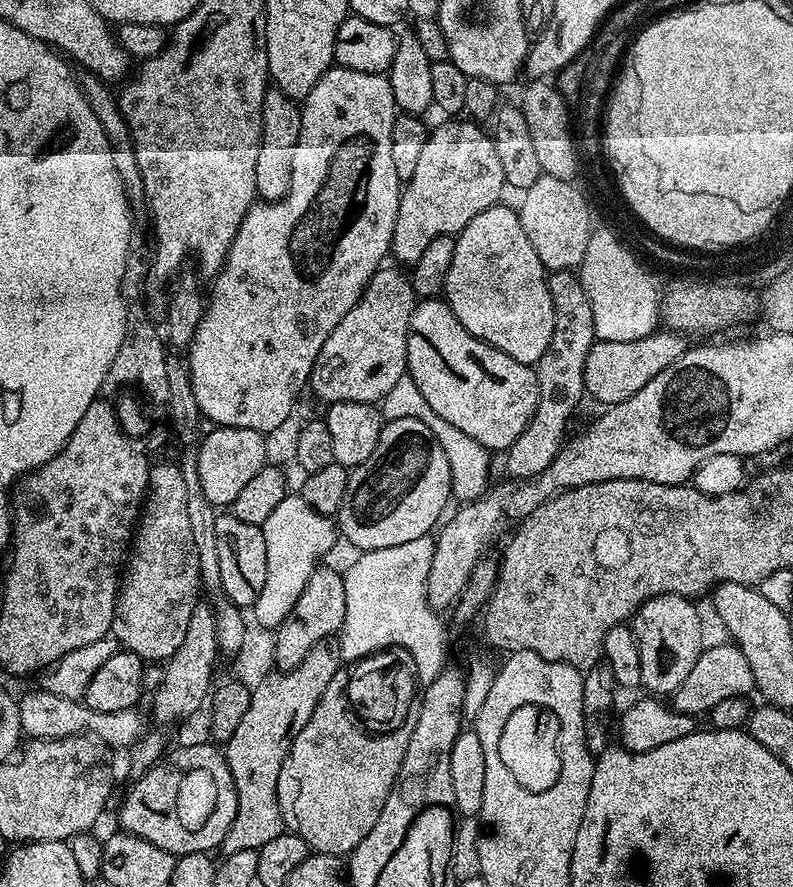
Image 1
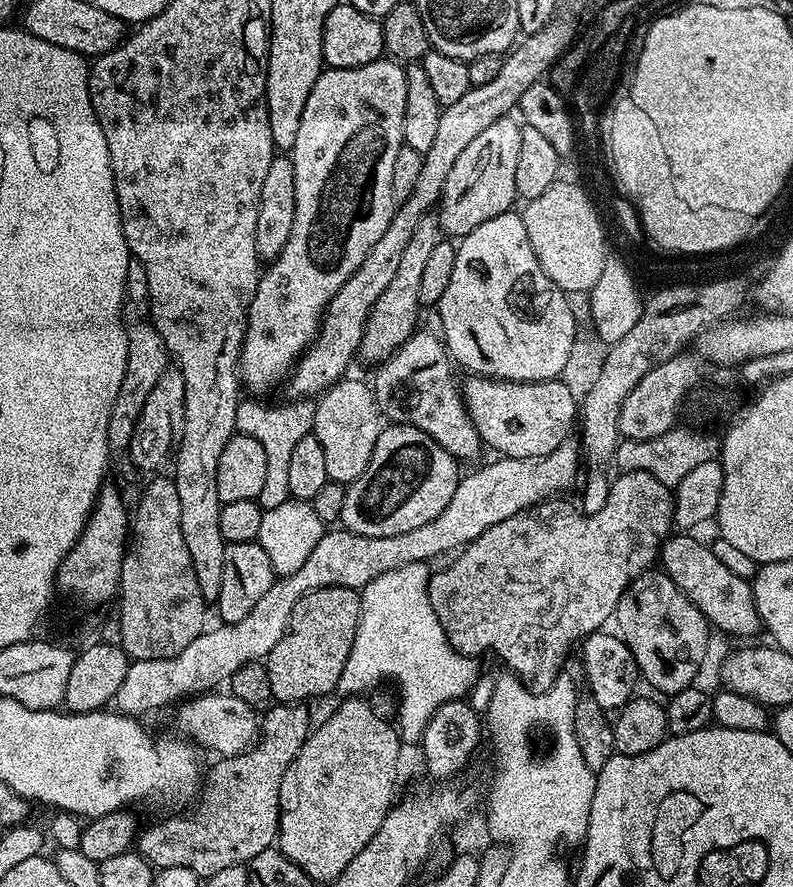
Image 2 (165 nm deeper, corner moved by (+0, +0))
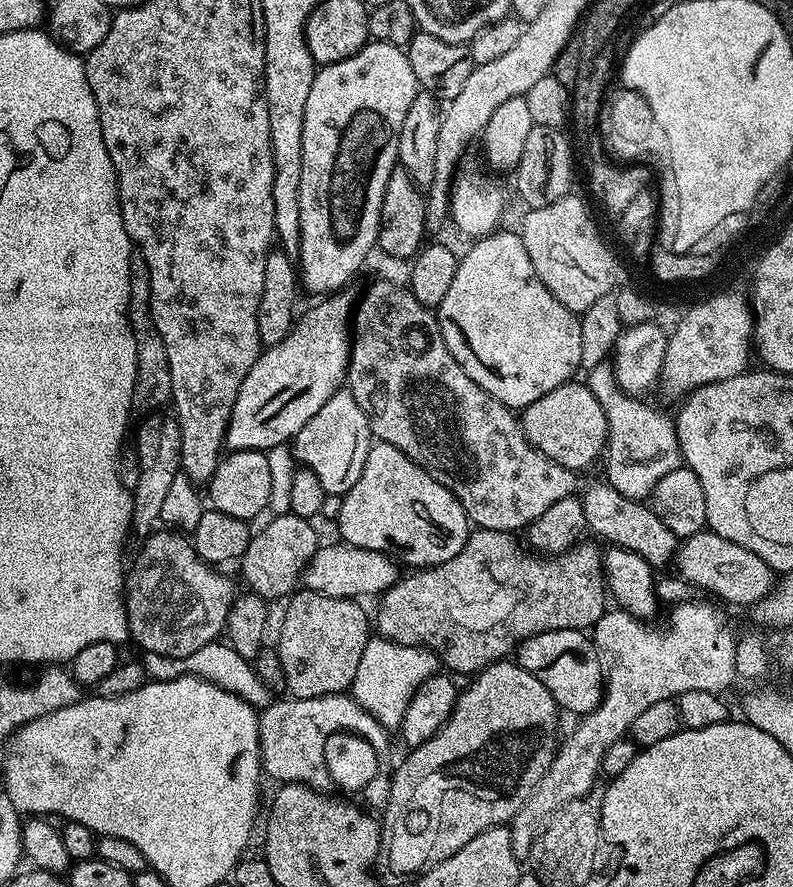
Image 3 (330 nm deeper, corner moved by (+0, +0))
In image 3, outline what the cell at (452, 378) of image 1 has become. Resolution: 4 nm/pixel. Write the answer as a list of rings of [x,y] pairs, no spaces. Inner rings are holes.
[[[569,382],[550,390],[538,402],[522,409],[519,417],[524,437],[546,458],[573,470],[588,468],[605,455],[608,442],[607,415],[584,382]]]

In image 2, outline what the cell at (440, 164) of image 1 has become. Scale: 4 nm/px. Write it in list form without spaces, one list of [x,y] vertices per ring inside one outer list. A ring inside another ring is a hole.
[[[511,115],[486,126],[462,154],[458,162],[446,174],[444,189],[438,201],[438,219],[441,233],[452,238],[462,238],[470,230],[478,230],[482,222],[498,218],[498,214],[509,211],[517,203],[514,173],[518,170],[518,149],[522,146],[521,125],[512,121]]]

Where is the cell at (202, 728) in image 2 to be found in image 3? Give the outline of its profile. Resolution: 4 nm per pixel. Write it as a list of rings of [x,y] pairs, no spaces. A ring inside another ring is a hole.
[[[343,692],[305,700],[276,698],[270,707],[259,713],[259,718],[263,775],[273,776],[280,784],[306,784],[325,794],[331,793],[334,788],[323,754],[328,736],[336,732],[348,732],[375,746],[386,743],[390,736],[389,729],[382,727],[374,714],[367,712],[357,700]]]

